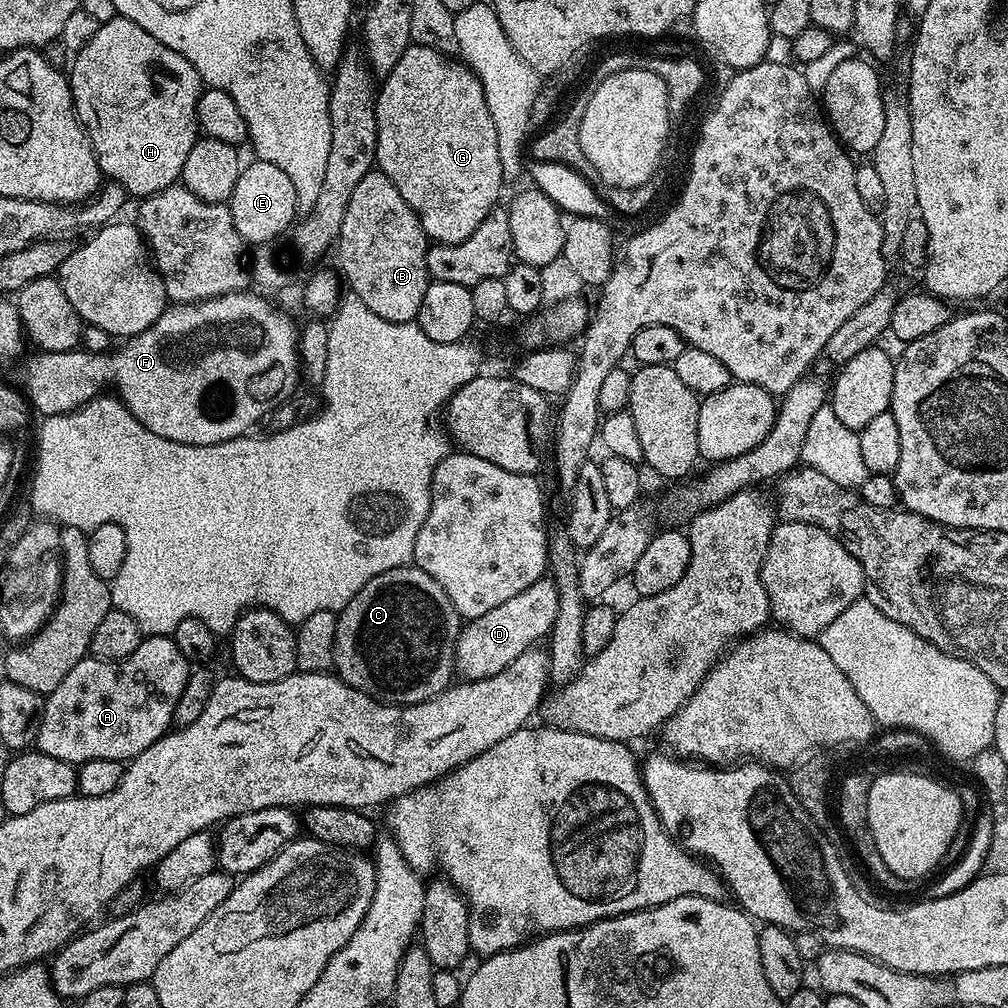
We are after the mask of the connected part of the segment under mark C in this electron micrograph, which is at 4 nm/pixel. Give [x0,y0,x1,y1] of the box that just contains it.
[332,566,462,704]

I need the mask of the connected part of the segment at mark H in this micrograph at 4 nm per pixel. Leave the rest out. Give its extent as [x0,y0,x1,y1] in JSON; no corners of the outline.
[70,16,202,197]

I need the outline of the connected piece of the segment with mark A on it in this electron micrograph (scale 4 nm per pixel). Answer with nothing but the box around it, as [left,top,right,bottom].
[35,635,190,766]

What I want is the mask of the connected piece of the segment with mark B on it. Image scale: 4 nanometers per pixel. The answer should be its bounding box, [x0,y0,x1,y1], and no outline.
[338,170,430,324]

